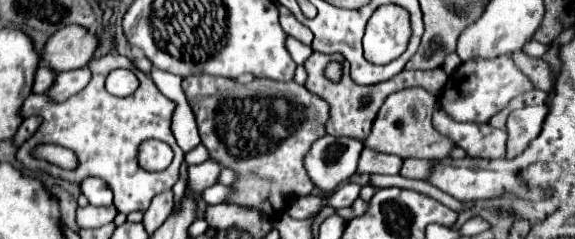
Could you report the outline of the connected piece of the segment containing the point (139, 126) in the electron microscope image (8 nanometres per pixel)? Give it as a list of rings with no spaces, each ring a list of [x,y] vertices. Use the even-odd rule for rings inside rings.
[[[106,55],[100,59],[92,61],[92,81],[86,85],[86,89],[82,89],[80,93],[76,93],[74,97],[68,97],[62,103],[52,101],[48,95],[38,95],[32,93],[22,109],[20,109],[20,117],[32,117],[32,115],[40,115],[42,117],[42,125],[38,127],[38,131],[18,149],[16,159],[22,167],[32,169],[32,171],[44,171],[52,177],[58,179],[66,179],[70,183],[82,183],[86,177],[98,177],[102,181],[108,183],[108,187],[114,193],[114,205],[120,213],[132,213],[132,211],[144,211],[148,209],[152,197],[156,193],[162,193],[164,189],[170,189],[176,181],[178,181],[178,169],[180,163],[184,159],[184,151],[176,145],[172,131],[170,131],[170,117],[172,117],[172,101],[168,97],[164,97],[160,93],[160,89],[156,87],[156,83],[152,81],[150,75],[142,73],[140,69],[132,69],[136,73],[136,77],[140,79],[140,87],[136,89],[134,95],[130,97],[114,97],[104,89],[104,81],[108,77],[108,73],[112,69],[130,69],[130,59],[122,57],[122,55]],[[146,139],[160,139],[166,141],[172,151],[174,151],[174,161],[168,169],[160,171],[160,173],[148,173],[144,169],[138,167],[136,163],[136,151],[138,145]],[[40,143],[56,143],[56,145],[64,145],[68,149],[72,149],[78,155],[78,169],[76,171],[58,171],[58,167],[46,163],[46,161],[36,161],[30,157],[30,149],[34,145]]]

